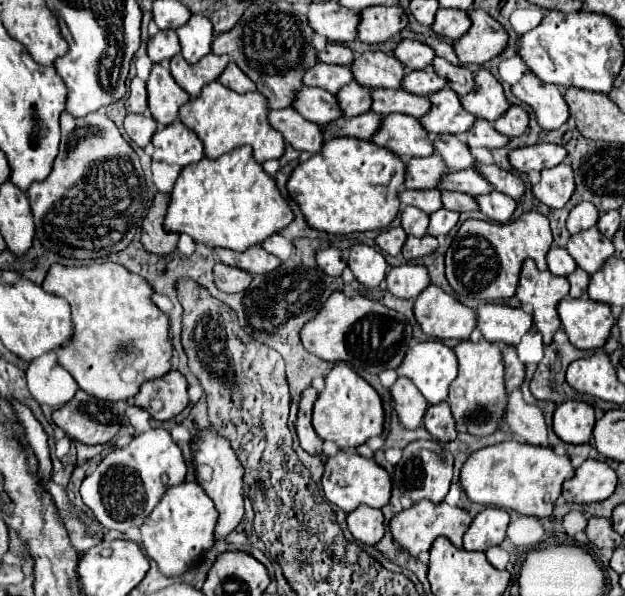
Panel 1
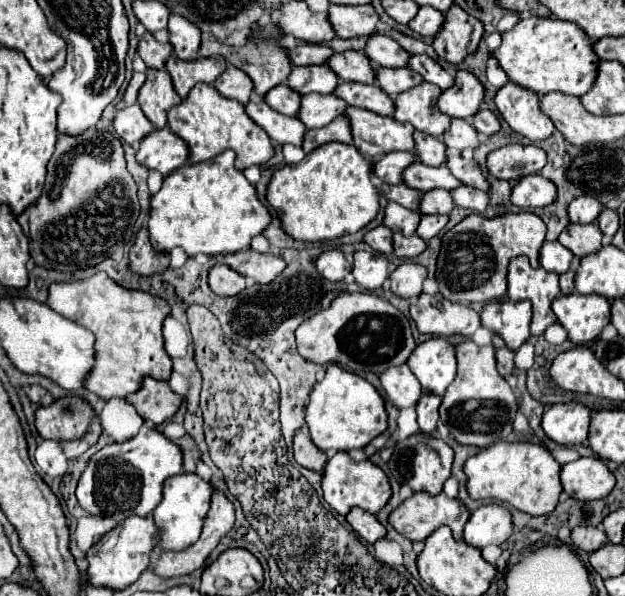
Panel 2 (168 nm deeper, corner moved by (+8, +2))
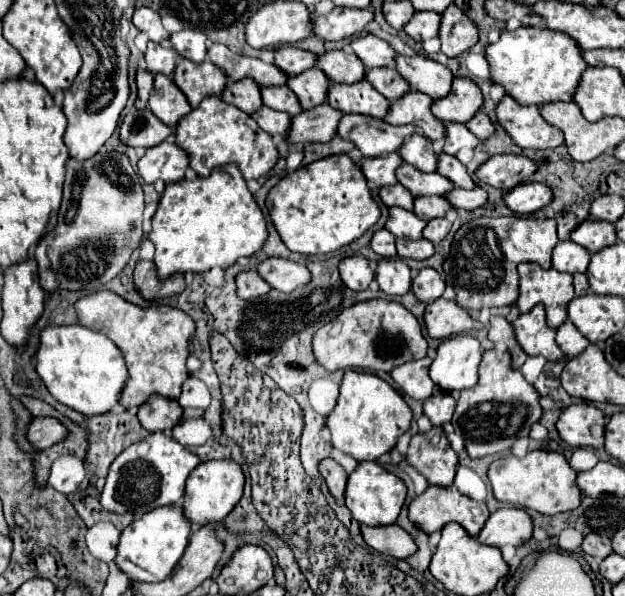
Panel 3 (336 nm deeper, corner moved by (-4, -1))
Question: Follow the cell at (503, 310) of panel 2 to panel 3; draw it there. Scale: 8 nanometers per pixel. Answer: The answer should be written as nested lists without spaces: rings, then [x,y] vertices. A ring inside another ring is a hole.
[[[536,305],[530,313],[520,315],[512,327],[526,355],[542,355],[548,361],[562,361],[566,357],[566,353],[554,341],[556,331],[546,323],[544,305]]]

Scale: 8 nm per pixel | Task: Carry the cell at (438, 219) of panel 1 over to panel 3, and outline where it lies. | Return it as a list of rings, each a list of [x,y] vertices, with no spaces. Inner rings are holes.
[[[444,217],[442,219],[432,219],[432,221],[428,221],[428,225],[426,225],[422,235],[424,235],[424,239],[428,239],[432,243],[440,243],[448,235],[450,227],[452,227],[452,223],[446,221]]]

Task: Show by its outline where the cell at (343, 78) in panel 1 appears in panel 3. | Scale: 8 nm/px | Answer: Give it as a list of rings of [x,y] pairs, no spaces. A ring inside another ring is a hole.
[[[312,67],[300,75],[288,77],[286,85],[296,93],[302,109],[306,111],[306,109],[314,109],[326,101],[326,91],[328,91],[330,81],[320,69]]]

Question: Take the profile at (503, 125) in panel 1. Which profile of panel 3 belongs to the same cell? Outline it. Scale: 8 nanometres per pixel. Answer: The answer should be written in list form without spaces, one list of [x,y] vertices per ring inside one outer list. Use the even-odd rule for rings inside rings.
[[[478,111],[478,113],[466,123],[466,127],[468,127],[480,141],[492,137],[492,133],[494,133],[494,125],[492,125],[492,121],[488,119],[488,115],[486,115],[484,111]]]

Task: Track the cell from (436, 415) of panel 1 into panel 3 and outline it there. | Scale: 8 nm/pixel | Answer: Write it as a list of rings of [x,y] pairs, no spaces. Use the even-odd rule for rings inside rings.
[[[436,391],[428,401],[424,401],[424,415],[432,421],[432,425],[444,425],[452,419],[456,407],[456,399],[448,391]]]

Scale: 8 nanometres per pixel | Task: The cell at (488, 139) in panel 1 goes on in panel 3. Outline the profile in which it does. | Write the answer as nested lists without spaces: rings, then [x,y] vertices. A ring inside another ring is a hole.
[[[444,123],[444,129],[446,129],[444,153],[448,155],[456,155],[462,147],[474,149],[480,143],[480,139],[476,139],[476,135],[472,135],[462,123]]]

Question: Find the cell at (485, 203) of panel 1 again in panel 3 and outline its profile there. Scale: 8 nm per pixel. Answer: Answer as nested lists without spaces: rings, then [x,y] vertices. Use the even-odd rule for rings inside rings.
[[[474,187],[474,189],[452,189],[450,193],[444,195],[444,199],[456,207],[456,209],[478,209],[486,203],[486,191],[480,189],[480,187]]]

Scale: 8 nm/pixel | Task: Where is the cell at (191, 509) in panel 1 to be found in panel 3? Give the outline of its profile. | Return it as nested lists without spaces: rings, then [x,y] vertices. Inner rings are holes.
[[[212,459],[200,463],[186,481],[186,497],[184,497],[184,513],[192,523],[206,521],[222,521],[240,501],[244,491],[244,471],[242,465],[232,459]]]

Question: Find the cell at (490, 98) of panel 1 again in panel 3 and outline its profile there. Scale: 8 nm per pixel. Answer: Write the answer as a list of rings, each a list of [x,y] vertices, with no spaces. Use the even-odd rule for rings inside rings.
[[[454,77],[450,93],[432,103],[432,115],[440,121],[466,123],[482,107],[482,101],[484,99],[476,83],[466,77]]]

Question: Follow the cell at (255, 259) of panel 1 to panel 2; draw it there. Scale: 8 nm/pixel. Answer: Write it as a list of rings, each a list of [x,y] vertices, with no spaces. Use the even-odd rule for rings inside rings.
[[[256,250],[224,254],[224,262],[238,274],[242,274],[258,284],[272,282],[272,278],[276,278],[276,274],[280,274],[280,270],[284,270],[284,260],[280,256],[260,254]]]

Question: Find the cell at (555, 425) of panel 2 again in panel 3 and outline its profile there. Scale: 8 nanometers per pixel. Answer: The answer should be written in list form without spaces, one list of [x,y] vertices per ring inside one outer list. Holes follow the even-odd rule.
[[[590,403],[570,405],[562,411],[558,423],[558,433],[562,441],[572,447],[602,447],[606,417],[600,409]]]

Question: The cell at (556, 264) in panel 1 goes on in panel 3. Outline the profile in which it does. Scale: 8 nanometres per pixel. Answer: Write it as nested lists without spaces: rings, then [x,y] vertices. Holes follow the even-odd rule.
[[[560,241],[552,251],[552,267],[570,275],[584,273],[588,261],[590,261],[590,253],[574,241]]]

